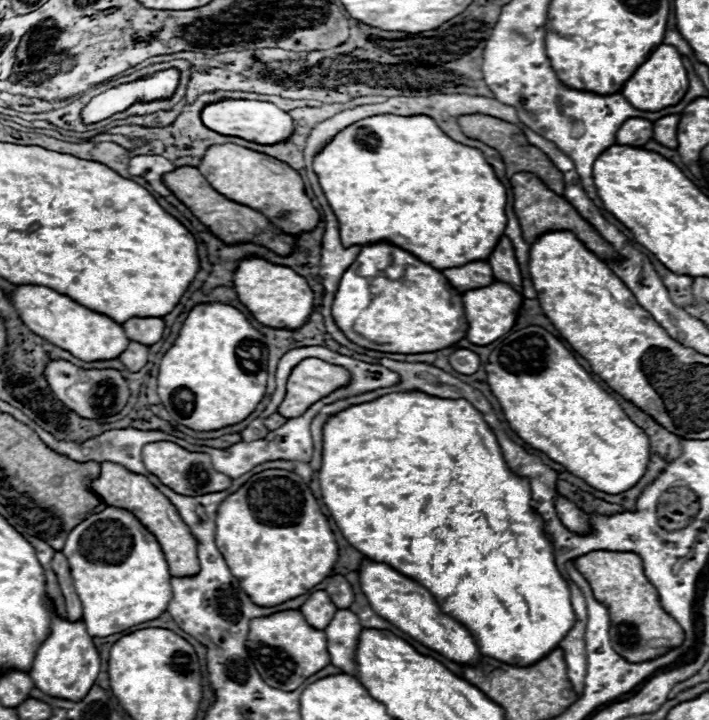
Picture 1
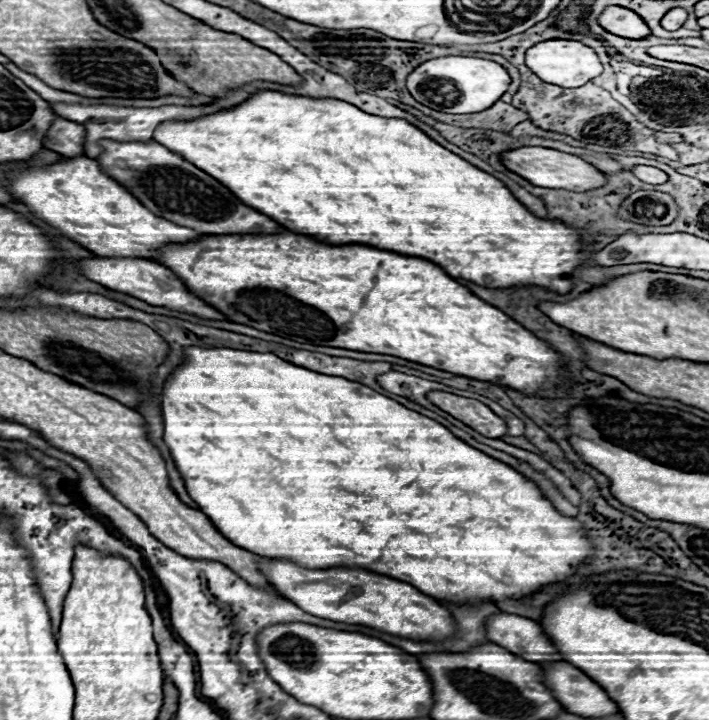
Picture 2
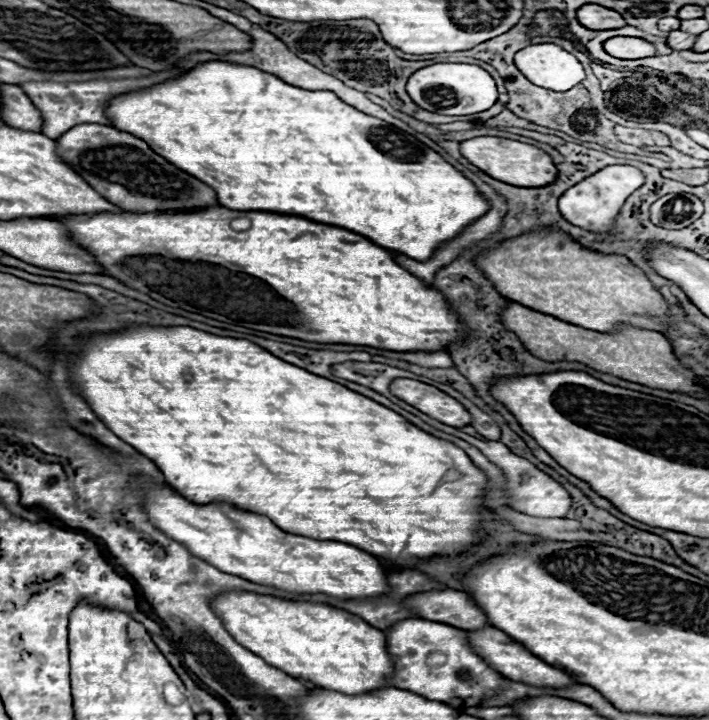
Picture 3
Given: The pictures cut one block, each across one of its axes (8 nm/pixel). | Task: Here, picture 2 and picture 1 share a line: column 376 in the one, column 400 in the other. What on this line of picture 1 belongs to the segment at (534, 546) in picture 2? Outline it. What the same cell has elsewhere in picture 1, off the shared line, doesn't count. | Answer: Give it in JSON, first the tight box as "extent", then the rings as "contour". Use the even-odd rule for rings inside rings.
{"extent":[318,392,574,666],"contour":[[[394,392],[386,394],[382,398],[376,398],[372,402],[350,406],[324,424],[324,450],[322,450],[322,468],[318,472],[322,500],[326,508],[330,510],[332,518],[336,520],[340,532],[344,538],[360,550],[366,558],[374,562],[384,562],[398,570],[400,574],[416,580],[422,584],[430,594],[436,598],[442,612],[454,616],[460,624],[464,624],[476,644],[478,650],[484,656],[496,658],[506,664],[518,664],[518,666],[532,666],[538,660],[542,660],[546,654],[550,654],[554,648],[558,648],[558,642],[570,632],[570,626],[574,626],[574,610],[570,602],[570,586],[562,578],[562,574],[556,568],[554,558],[554,546],[548,540],[544,532],[544,522],[536,514],[536,510],[530,506],[530,484],[526,478],[516,476],[508,464],[504,462],[502,450],[496,442],[494,432],[490,426],[486,426],[482,414],[466,400],[444,400],[436,396],[428,396],[424,392]]]}

